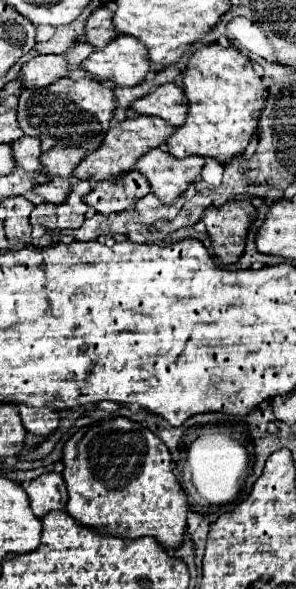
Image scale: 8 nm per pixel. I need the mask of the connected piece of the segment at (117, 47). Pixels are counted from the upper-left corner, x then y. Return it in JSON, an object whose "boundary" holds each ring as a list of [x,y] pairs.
{"boundary":[[[119,34],[101,50],[91,52],[81,62],[81,68],[101,80],[111,80],[117,86],[135,86],[151,72],[147,50],[127,34]]]}

